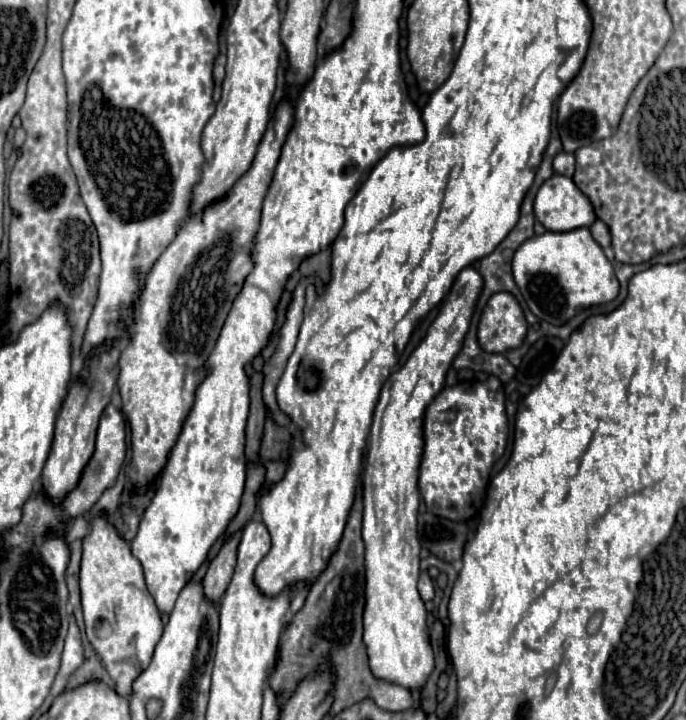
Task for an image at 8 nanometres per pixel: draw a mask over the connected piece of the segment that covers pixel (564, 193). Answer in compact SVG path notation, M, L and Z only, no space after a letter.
M554 174L540 186L534 200L534 214L552 232L590 228L592 220L596 220L592 202L570 178L560 174Z

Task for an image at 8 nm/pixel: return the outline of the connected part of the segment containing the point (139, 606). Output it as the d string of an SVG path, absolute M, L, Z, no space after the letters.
M104 516L92 518L90 534L84 538L80 590L86 636L102 658L114 690L120 696L132 696L132 682L144 668L148 668L154 646L164 632L164 624L146 588L142 564L132 556L130 546Z

